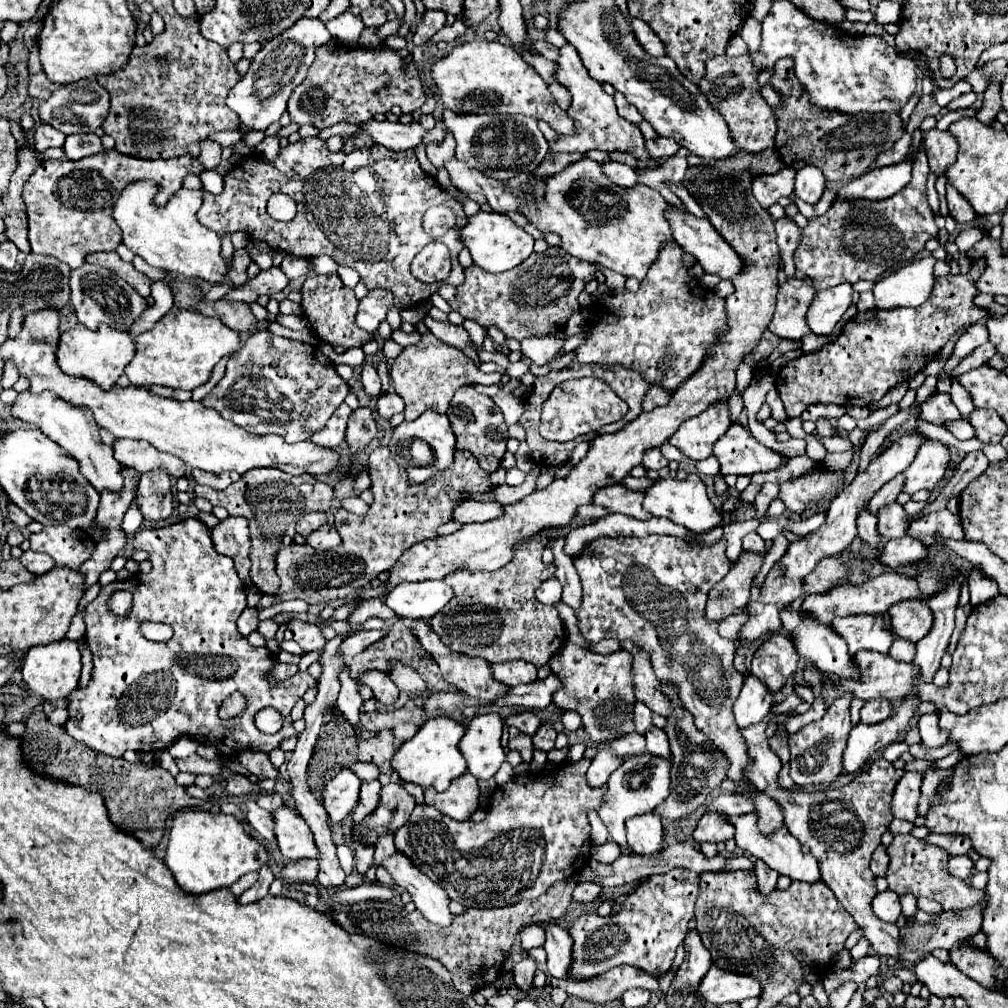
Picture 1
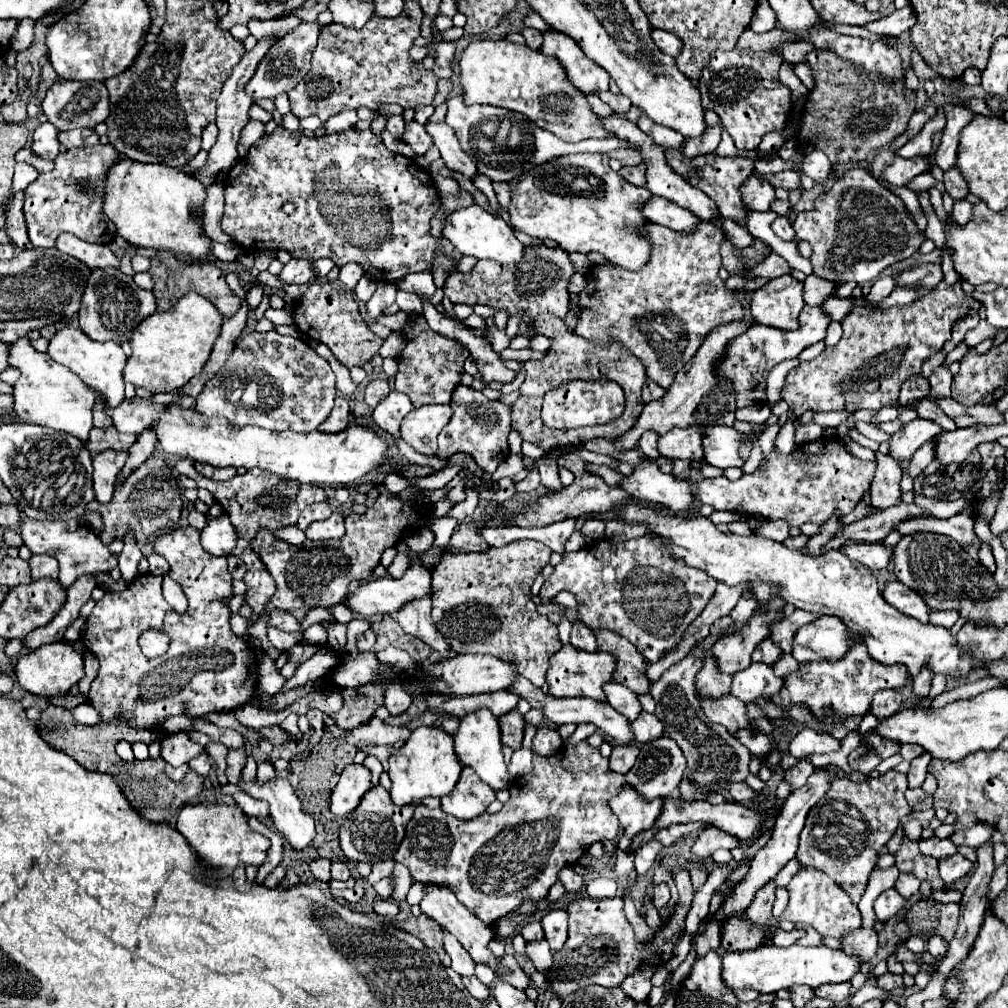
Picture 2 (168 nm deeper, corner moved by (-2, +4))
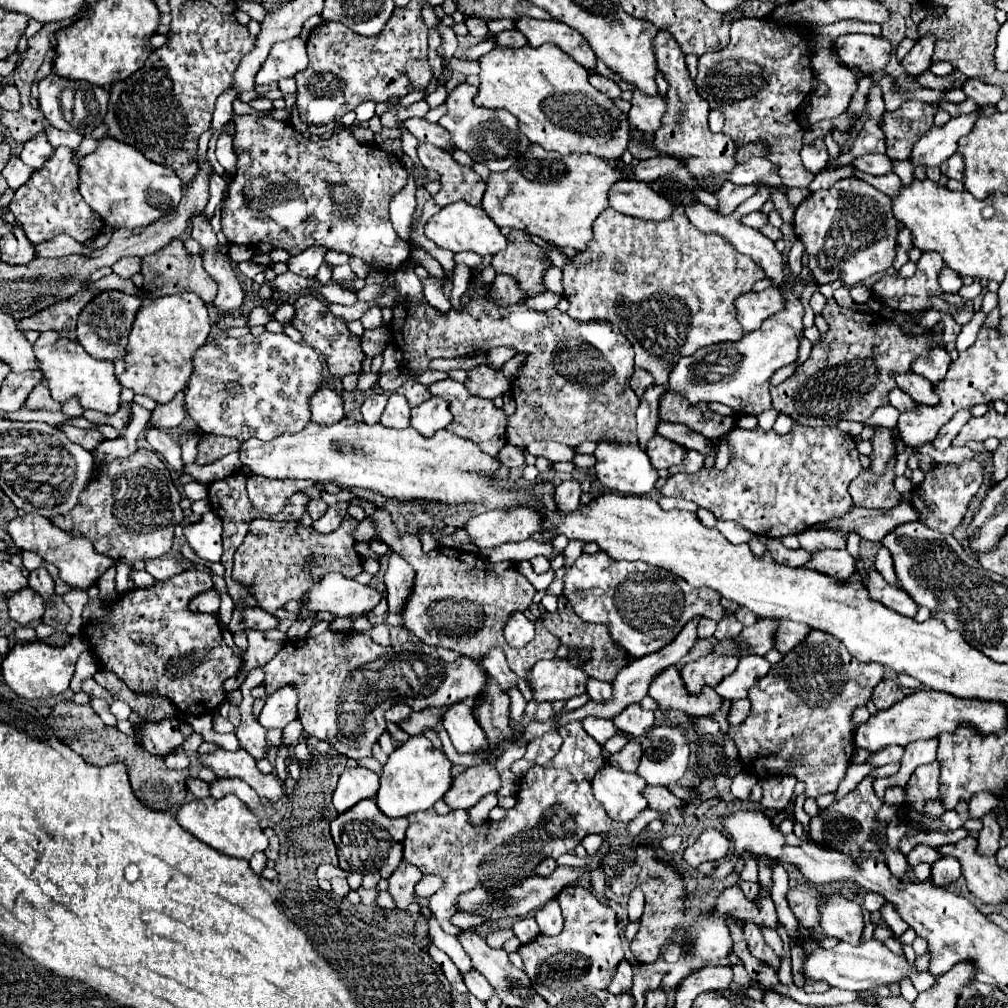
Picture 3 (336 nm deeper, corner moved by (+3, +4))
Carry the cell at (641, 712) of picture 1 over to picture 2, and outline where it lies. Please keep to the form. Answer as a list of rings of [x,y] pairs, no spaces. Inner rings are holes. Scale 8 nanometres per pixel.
[[[611,681],[603,689],[605,689],[609,705],[615,711],[619,711],[621,715],[625,715],[629,721],[635,721],[635,717],[639,717],[639,713],[643,711],[641,703],[639,703],[639,697],[635,693],[631,693],[631,689],[627,689],[625,685],[619,685],[619,683]]]

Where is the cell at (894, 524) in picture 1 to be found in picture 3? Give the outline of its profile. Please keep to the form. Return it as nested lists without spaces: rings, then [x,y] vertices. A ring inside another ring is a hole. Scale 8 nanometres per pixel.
[[[876,427],[872,439],[872,465],[870,469],[876,473],[876,475],[882,475],[884,469],[886,469],[886,463],[894,457],[894,439],[892,439],[892,431],[886,429],[886,427]]]

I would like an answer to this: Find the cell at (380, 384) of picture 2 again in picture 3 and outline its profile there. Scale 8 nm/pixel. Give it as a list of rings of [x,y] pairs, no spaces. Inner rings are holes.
[[[374,393],[370,397],[366,397],[364,405],[362,405],[362,417],[366,425],[374,425],[380,421],[380,415],[384,413],[388,395],[386,393]]]

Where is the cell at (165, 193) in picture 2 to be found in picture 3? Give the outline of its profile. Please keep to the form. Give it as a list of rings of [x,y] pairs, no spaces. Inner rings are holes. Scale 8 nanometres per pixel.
[[[112,137],[98,141],[96,151],[80,159],[80,195],[114,229],[144,227],[174,211],[182,199],[182,181],[164,165],[142,157],[132,145],[120,145]]]

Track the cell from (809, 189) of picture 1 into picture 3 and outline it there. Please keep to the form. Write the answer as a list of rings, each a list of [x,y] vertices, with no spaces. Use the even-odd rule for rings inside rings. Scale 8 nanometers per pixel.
[[[816,139],[812,143],[806,143],[800,151],[800,157],[802,157],[802,163],[806,169],[810,169],[812,173],[818,173],[822,171],[822,167],[826,165],[828,161],[828,151],[826,151],[826,145],[822,139]]]

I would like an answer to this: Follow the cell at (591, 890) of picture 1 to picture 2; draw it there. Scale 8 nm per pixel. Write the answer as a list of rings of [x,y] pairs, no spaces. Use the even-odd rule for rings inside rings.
[[[563,873],[561,879],[563,879],[563,883],[565,883],[567,893],[577,893],[577,891],[581,891],[583,885],[585,885],[583,879],[581,879],[579,875],[575,875],[575,873]]]

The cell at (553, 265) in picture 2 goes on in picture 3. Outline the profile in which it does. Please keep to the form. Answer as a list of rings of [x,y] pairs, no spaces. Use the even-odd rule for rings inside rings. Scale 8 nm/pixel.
[[[512,229],[508,235],[508,247],[492,261],[496,273],[506,273],[518,279],[520,287],[528,295],[544,293],[542,275],[546,269],[546,257],[538,245],[530,241],[528,233]]]

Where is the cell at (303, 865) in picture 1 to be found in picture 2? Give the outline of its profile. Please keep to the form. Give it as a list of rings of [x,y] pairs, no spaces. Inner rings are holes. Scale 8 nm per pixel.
[[[329,859],[311,861],[311,863],[309,863],[309,869],[311,869],[311,873],[313,873],[319,881],[329,881],[329,879],[331,879],[331,875],[329,875],[329,871],[331,871],[331,861],[329,861]]]

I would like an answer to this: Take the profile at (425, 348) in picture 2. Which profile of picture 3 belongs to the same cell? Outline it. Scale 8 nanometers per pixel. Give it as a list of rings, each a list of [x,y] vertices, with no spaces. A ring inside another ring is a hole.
[[[492,285],[474,287],[470,301],[462,309],[446,313],[430,307],[426,301],[422,305],[410,301],[394,305],[392,339],[402,349],[404,369],[412,375],[398,393],[416,407],[432,397],[428,387],[416,381],[432,359],[464,357],[464,349],[470,347],[476,353],[486,353],[494,347],[512,347],[516,353],[525,353],[526,361],[512,381],[516,413],[508,419],[506,439],[510,445],[524,449],[536,439],[552,439],[568,447],[602,439],[636,443],[634,413],[638,397],[630,389],[634,349],[618,325],[606,321],[578,323],[556,307],[550,311],[534,311],[526,303],[500,307],[490,299],[490,289]]]

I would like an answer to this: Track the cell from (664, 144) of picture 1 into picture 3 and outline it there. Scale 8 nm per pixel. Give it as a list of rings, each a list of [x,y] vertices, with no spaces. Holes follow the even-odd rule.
[[[634,91],[632,97],[632,109],[628,113],[630,125],[642,133],[656,133],[662,125],[662,117],[666,113],[666,101],[656,95],[642,95],[640,91]]]

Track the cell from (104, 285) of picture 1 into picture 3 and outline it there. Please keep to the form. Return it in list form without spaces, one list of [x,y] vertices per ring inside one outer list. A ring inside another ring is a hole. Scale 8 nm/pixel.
[[[106,291],[98,295],[92,303],[88,303],[78,319],[78,329],[76,329],[76,339],[78,343],[90,353],[94,359],[100,361],[118,361],[126,353],[126,343],[128,343],[128,333],[134,323],[134,315],[140,309],[142,299],[134,295],[122,295],[116,291]]]

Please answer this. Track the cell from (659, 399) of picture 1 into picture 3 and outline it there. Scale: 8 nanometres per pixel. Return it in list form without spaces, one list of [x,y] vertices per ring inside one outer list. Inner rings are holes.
[[[634,369],[634,375],[630,377],[630,387],[634,389],[634,393],[638,395],[638,397],[642,397],[644,395],[644,391],[646,391],[646,387],[648,385],[652,385],[654,381],[652,381],[652,377],[650,377],[650,373],[646,373],[646,369]]]

